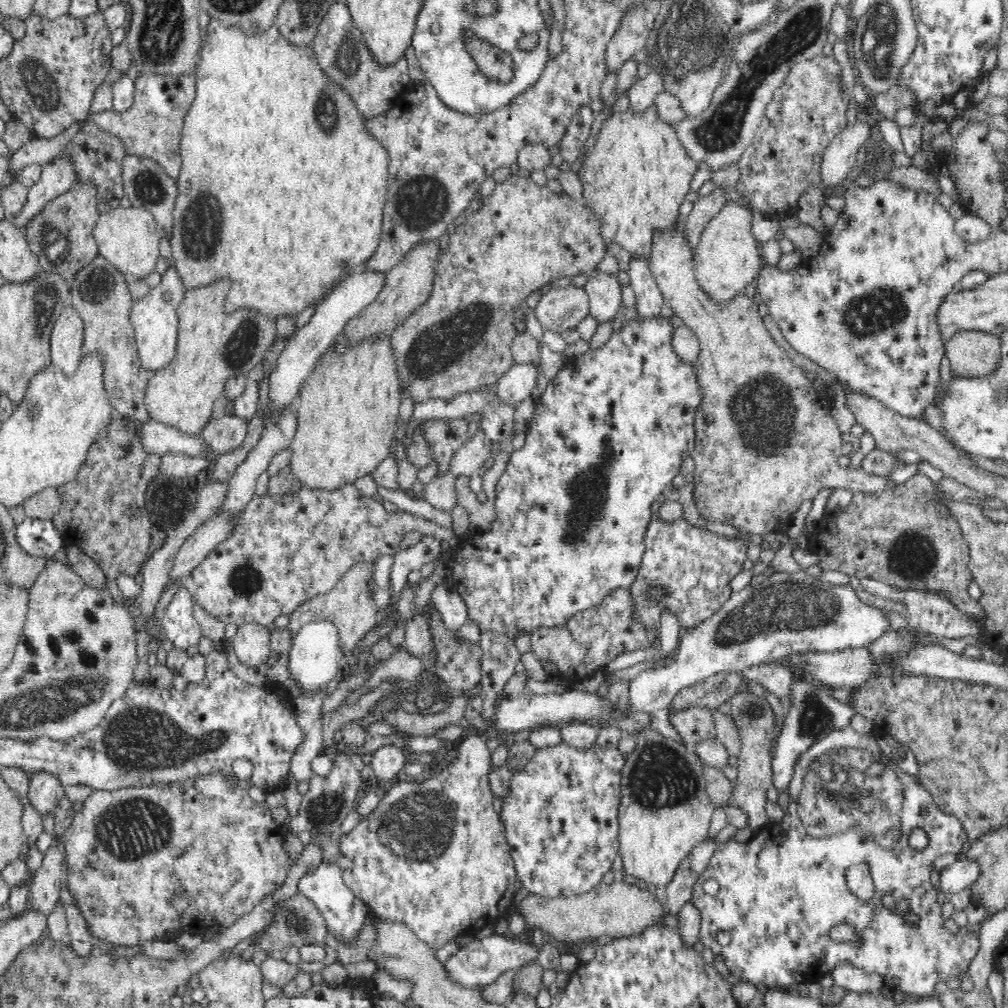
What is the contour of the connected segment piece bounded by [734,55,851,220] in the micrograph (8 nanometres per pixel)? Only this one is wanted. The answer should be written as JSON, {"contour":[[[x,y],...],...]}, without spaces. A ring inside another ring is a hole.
{"contour":[[[818,55],[792,66],[784,82],[776,89],[747,150],[741,156],[740,179],[734,189],[755,213],[778,220],[797,216],[798,210],[792,208],[798,206],[798,200],[802,198],[798,192],[822,186],[822,156],[832,137],[848,125],[850,98],[842,90],[842,66],[834,56]]]}

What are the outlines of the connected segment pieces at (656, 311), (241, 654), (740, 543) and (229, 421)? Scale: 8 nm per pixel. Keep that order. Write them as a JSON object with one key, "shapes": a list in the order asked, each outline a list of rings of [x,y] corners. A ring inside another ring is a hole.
{"shapes":[[[[631,255],[629,278],[636,296],[636,313],[640,317],[660,315],[666,302],[649,269],[649,259],[642,255]]],[[[252,622],[241,624],[230,643],[240,662],[261,668],[270,654],[271,632],[266,625]]],[[[684,518],[676,522],[666,522],[662,519],[650,521],[644,536],[645,551],[636,582],[630,592],[636,601],[634,615],[642,617],[648,630],[657,630],[660,616],[665,606],[676,616],[682,628],[688,629],[700,624],[705,618],[711,617],[732,594],[730,580],[742,572],[742,564],[747,558],[747,543],[742,538],[720,538],[709,530],[690,525]]],[[[229,415],[212,418],[202,428],[200,438],[204,445],[208,445],[216,453],[222,455],[235,451],[242,446],[248,429],[248,421]]]]}

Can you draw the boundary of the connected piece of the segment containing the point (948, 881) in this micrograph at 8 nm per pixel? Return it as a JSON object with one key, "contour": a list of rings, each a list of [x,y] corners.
{"contour":[[[961,855],[956,862],[939,874],[940,889],[947,896],[971,889],[980,875],[982,875],[980,861]]]}

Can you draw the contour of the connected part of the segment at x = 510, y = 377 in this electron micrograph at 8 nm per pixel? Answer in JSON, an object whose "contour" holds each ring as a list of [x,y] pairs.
{"contour":[[[514,362],[494,384],[495,392],[503,402],[516,408],[531,396],[541,371],[541,363]]]}

